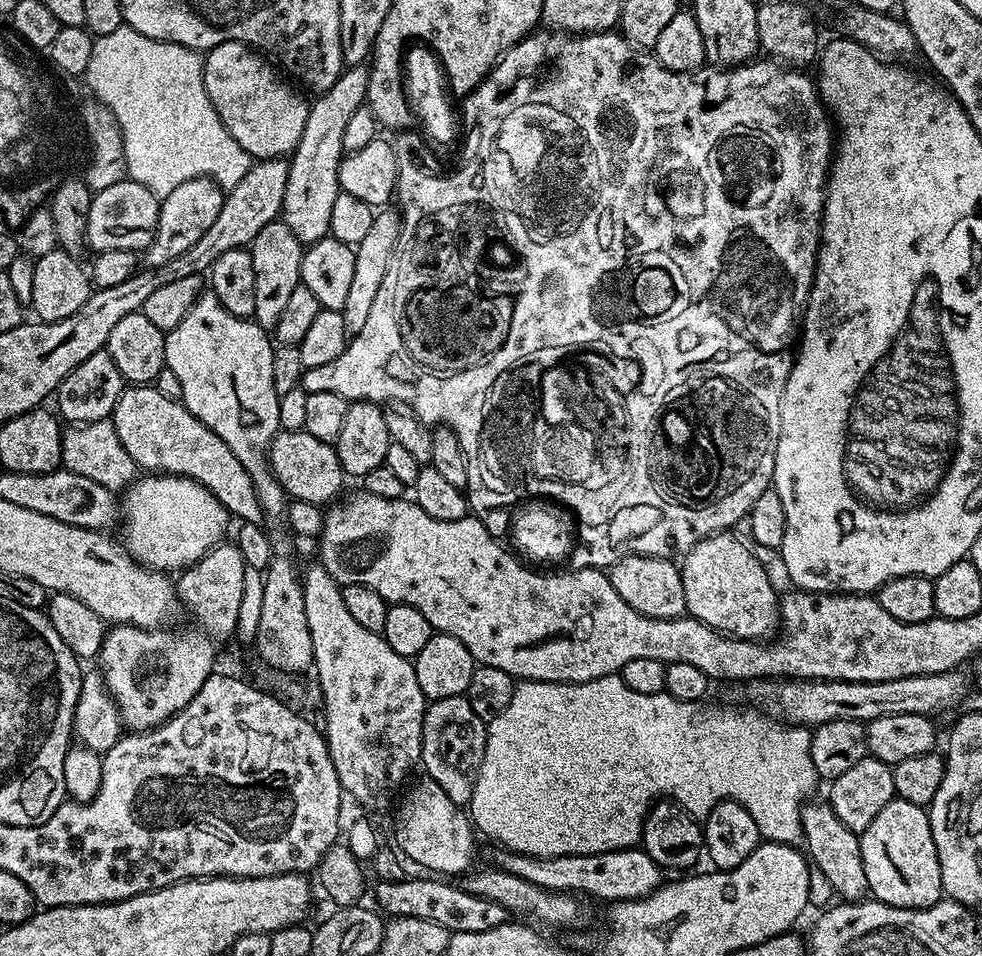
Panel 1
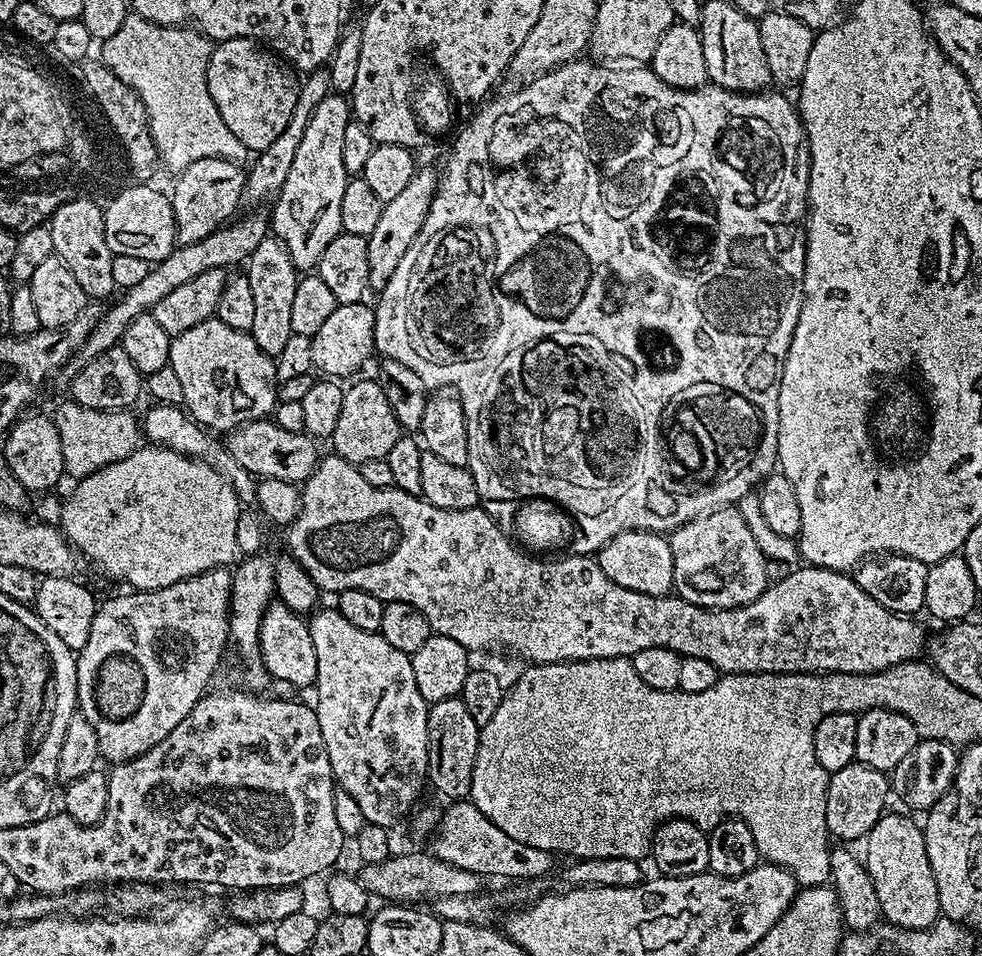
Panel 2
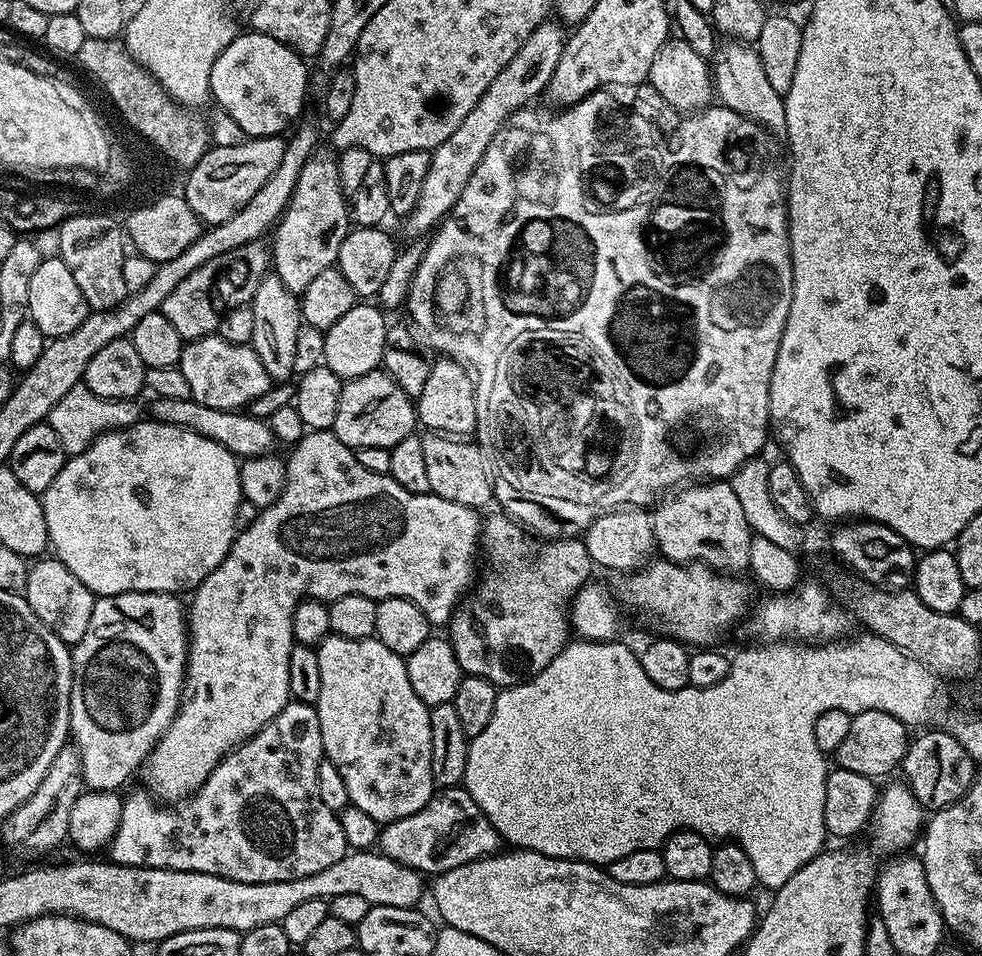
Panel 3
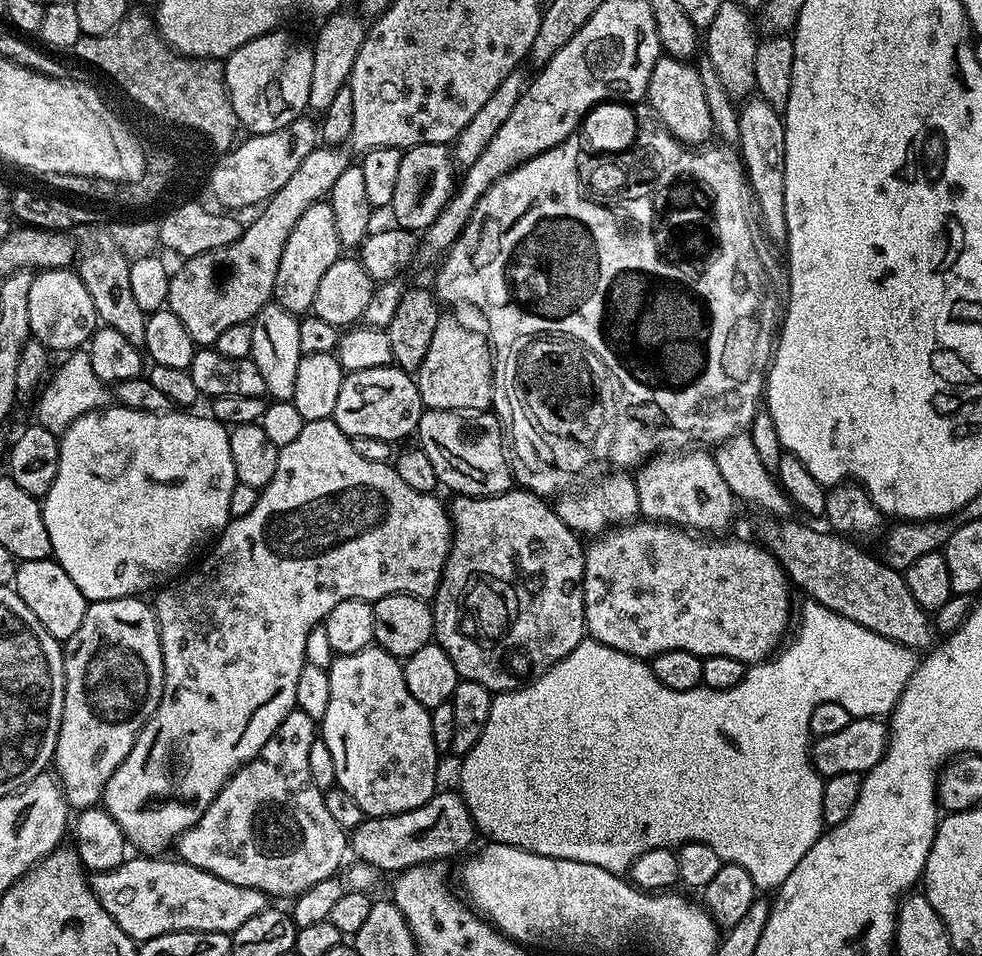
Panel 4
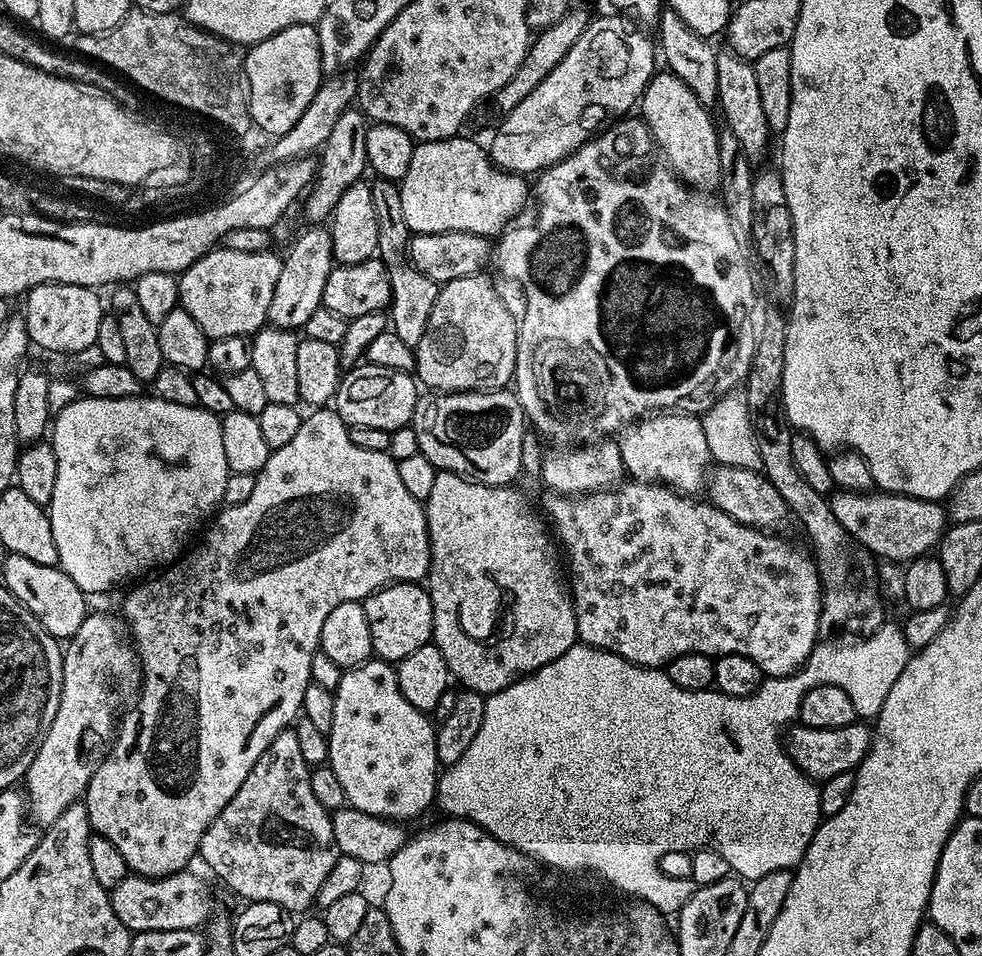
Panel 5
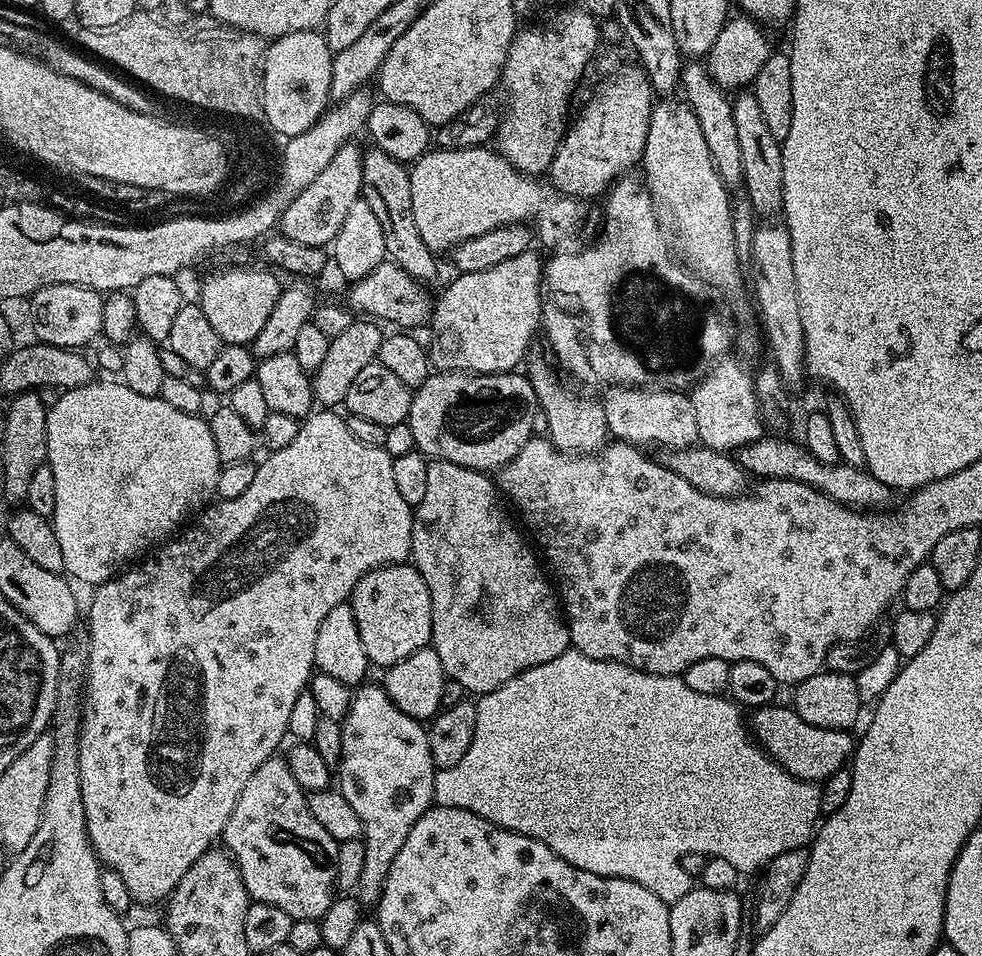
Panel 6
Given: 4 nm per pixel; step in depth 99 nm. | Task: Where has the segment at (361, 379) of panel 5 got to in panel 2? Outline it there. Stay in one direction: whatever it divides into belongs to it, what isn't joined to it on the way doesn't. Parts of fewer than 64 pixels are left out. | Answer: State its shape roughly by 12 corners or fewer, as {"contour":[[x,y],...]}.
{"contour":[[344,388],[331,451],[357,466],[387,458],[402,429],[386,388]]}

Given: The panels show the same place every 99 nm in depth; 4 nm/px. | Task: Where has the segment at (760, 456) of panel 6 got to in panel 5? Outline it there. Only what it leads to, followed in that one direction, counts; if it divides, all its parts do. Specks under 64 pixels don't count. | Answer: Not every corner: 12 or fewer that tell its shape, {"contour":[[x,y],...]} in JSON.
{"contour":[[838,490],[834,518],[859,547],[898,564],[948,528],[939,501]]}

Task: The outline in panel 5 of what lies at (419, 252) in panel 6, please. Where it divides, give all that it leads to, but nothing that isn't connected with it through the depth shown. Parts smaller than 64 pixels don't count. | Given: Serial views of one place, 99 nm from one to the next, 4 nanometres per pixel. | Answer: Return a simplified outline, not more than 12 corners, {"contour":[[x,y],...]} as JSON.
{"contour":[[371,181],[390,331],[415,349],[440,285],[406,259],[410,233],[393,181]]}

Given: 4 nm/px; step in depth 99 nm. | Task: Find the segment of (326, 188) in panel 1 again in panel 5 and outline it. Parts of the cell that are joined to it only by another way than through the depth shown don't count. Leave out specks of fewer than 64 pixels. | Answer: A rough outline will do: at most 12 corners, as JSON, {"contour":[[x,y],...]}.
{"contour":[[308,226],[283,253],[268,324],[303,329],[323,305],[331,231]]}

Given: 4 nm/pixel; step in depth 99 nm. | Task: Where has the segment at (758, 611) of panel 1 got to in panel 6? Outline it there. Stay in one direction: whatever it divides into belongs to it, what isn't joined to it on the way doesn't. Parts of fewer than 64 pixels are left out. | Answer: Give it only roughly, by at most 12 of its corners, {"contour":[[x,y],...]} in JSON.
{"contour":[[612,386],[609,433],[637,446],[699,441],[691,395]]}

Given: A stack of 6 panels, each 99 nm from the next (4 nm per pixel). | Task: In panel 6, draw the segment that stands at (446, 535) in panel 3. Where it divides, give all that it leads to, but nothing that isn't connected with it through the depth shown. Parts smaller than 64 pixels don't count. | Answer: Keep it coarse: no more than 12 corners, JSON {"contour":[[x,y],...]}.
{"contour":[[305,416],[93,591],[97,857],[167,901],[412,555],[393,456]]}

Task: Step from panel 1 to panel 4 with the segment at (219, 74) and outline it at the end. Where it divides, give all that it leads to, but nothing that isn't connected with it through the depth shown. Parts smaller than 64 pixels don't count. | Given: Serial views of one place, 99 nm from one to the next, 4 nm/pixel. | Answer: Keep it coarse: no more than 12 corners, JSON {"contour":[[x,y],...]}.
{"contour":[[285,30],[223,61],[234,114],[249,133],[301,119],[312,49]]}

